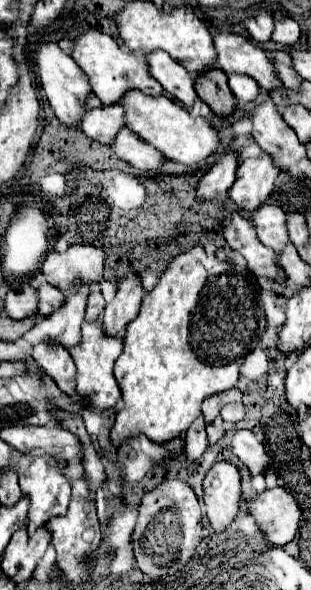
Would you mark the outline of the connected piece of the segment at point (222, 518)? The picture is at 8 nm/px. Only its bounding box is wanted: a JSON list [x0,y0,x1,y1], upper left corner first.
[204,463,240,531]

